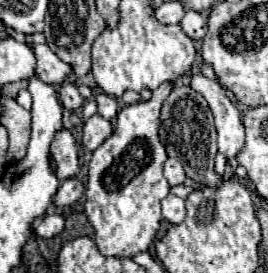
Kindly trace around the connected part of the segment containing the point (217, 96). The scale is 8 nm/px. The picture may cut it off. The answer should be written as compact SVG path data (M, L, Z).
M203 74L191 76L191 88L201 92L211 106L211 112L215 116L215 128L219 134L219 152L229 160L235 158L245 144L245 128L241 112L223 94L221 84L205 78Z

